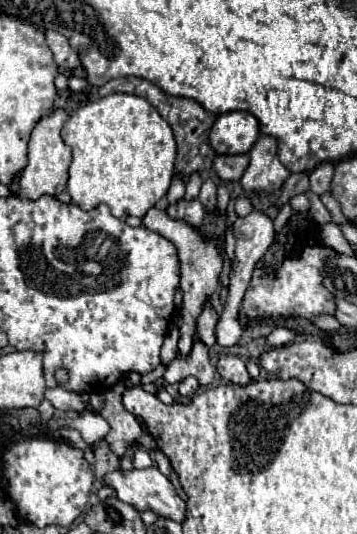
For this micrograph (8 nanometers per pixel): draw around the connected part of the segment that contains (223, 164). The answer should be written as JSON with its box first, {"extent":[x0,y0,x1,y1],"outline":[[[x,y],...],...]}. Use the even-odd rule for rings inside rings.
{"extent":[213,155,249,181],"outline":[[[217,155],[213,159],[213,169],[221,181],[237,181],[249,165],[249,155]]]}

